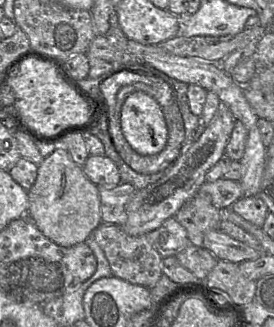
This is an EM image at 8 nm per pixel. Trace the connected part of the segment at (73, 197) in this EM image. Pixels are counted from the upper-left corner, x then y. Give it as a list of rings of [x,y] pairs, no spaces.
[[[55,149],[38,165],[37,178],[28,190],[27,216],[51,241],[62,247],[71,247],[84,242],[102,223],[99,187],[88,179],[83,167],[76,164],[65,149]]]

